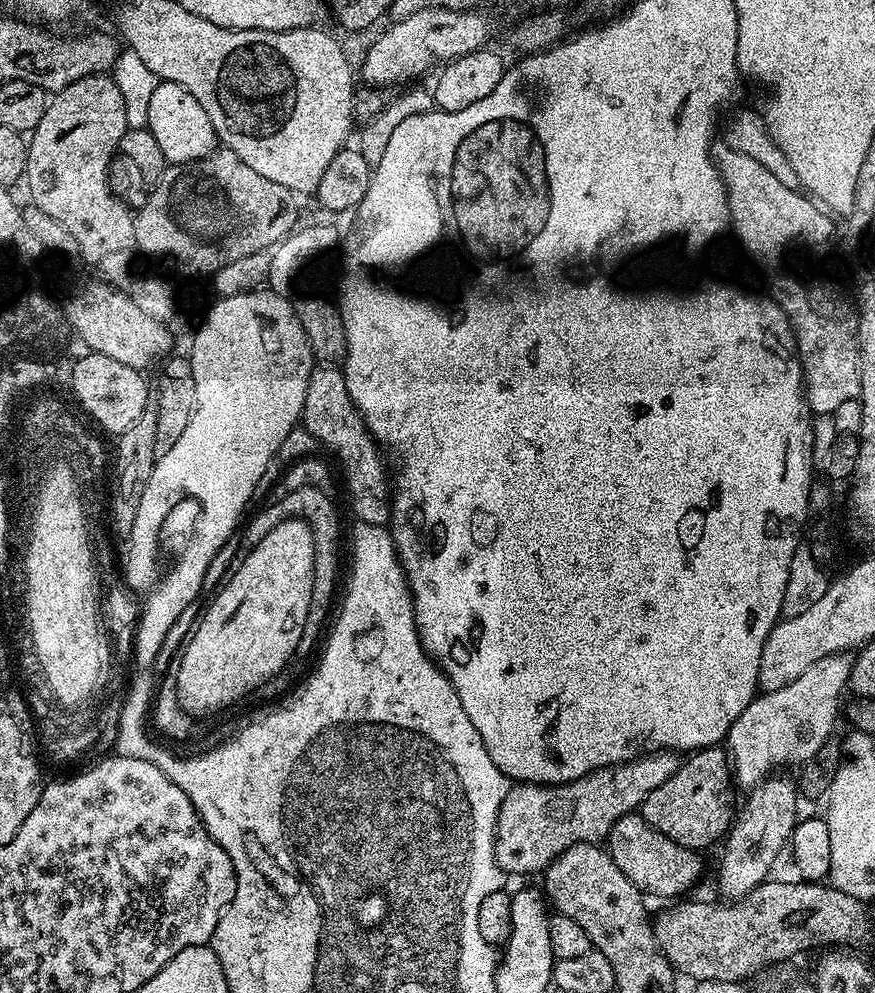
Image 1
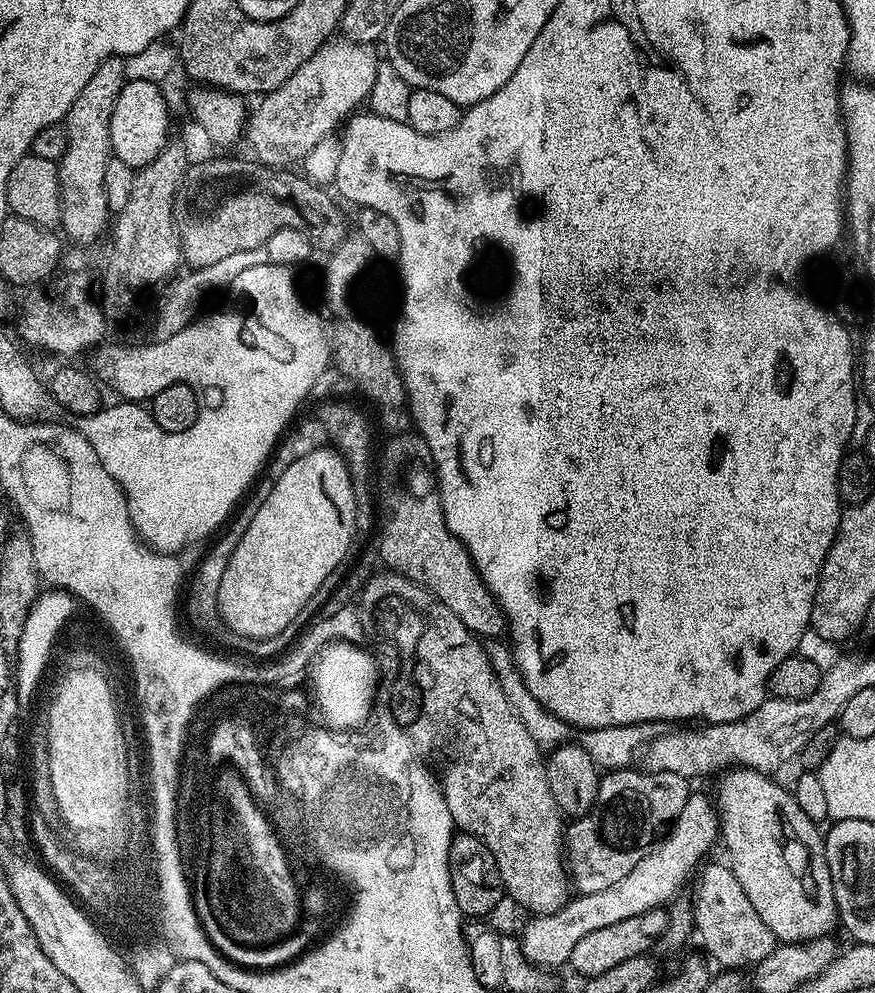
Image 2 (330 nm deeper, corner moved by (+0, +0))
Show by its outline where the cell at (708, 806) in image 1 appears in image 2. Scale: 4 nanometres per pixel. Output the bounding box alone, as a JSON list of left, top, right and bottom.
[564,766,690,896]

